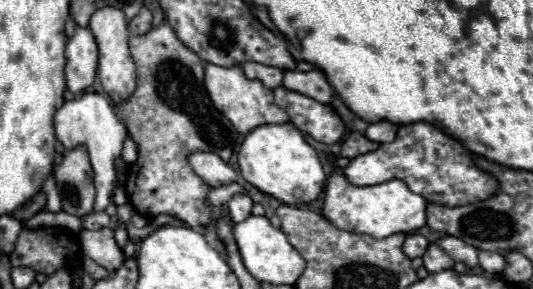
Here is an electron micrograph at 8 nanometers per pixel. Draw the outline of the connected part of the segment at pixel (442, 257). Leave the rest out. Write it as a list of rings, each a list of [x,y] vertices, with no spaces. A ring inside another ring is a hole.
[[[436,244],[428,246],[428,250],[424,254],[424,268],[428,272],[442,272],[452,266],[454,266],[454,260],[444,250],[440,250]]]

